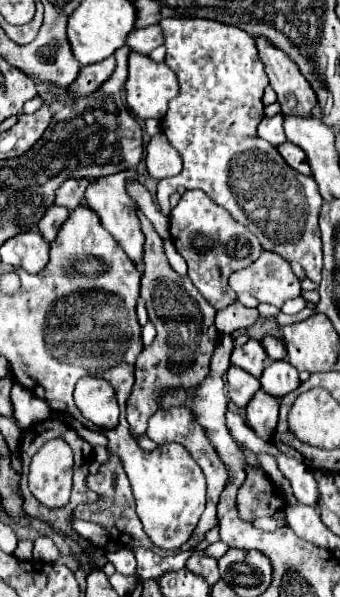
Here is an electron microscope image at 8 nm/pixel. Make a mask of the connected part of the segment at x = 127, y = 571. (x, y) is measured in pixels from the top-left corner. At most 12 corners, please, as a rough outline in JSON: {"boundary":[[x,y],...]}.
{"boundary":[[131,549],[107,553],[107,561],[123,575],[135,575]]}

